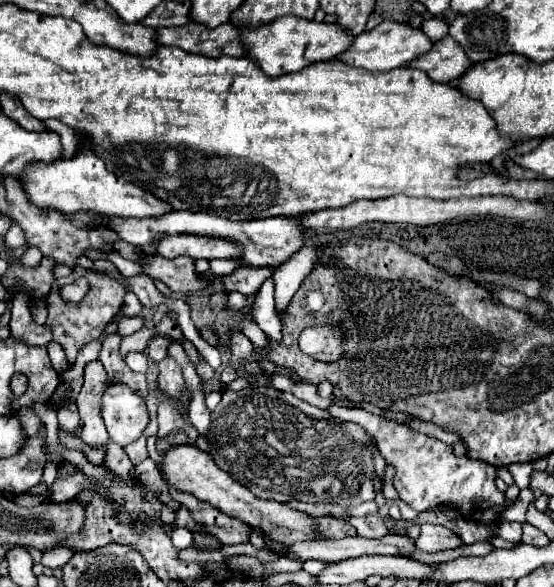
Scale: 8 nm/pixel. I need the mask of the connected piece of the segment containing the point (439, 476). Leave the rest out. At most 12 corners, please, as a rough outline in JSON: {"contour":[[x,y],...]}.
{"contour":[[330,405],[376,437],[414,511],[458,505],[492,523],[510,503],[494,465],[366,409]]}

